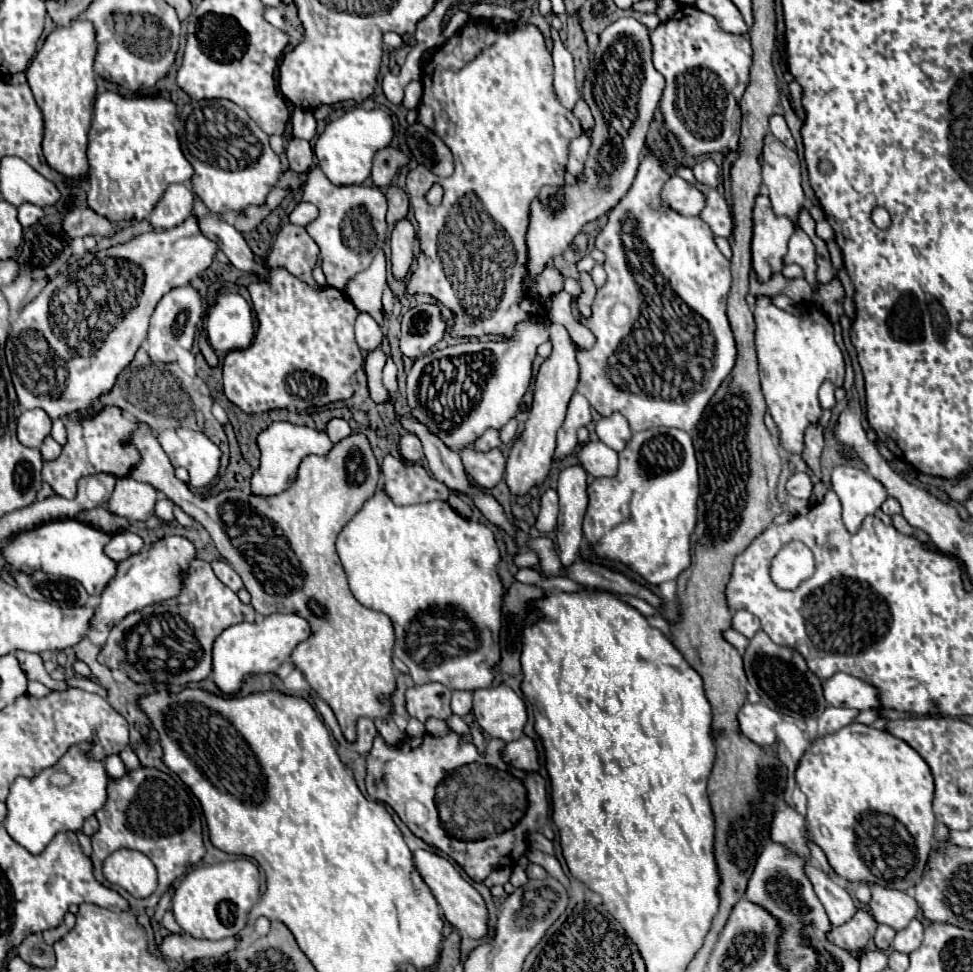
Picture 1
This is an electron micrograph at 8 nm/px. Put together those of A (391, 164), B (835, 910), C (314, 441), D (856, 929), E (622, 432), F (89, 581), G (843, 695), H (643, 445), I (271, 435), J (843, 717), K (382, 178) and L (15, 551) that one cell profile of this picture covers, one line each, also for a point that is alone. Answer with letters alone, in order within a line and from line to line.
A K
B
C I
D
E
F L
G
H
J

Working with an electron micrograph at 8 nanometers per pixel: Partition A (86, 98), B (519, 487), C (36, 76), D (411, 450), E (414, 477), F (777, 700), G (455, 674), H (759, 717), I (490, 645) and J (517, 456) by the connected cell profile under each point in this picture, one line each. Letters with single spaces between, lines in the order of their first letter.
A C
B J
D
E
F
G I
H

